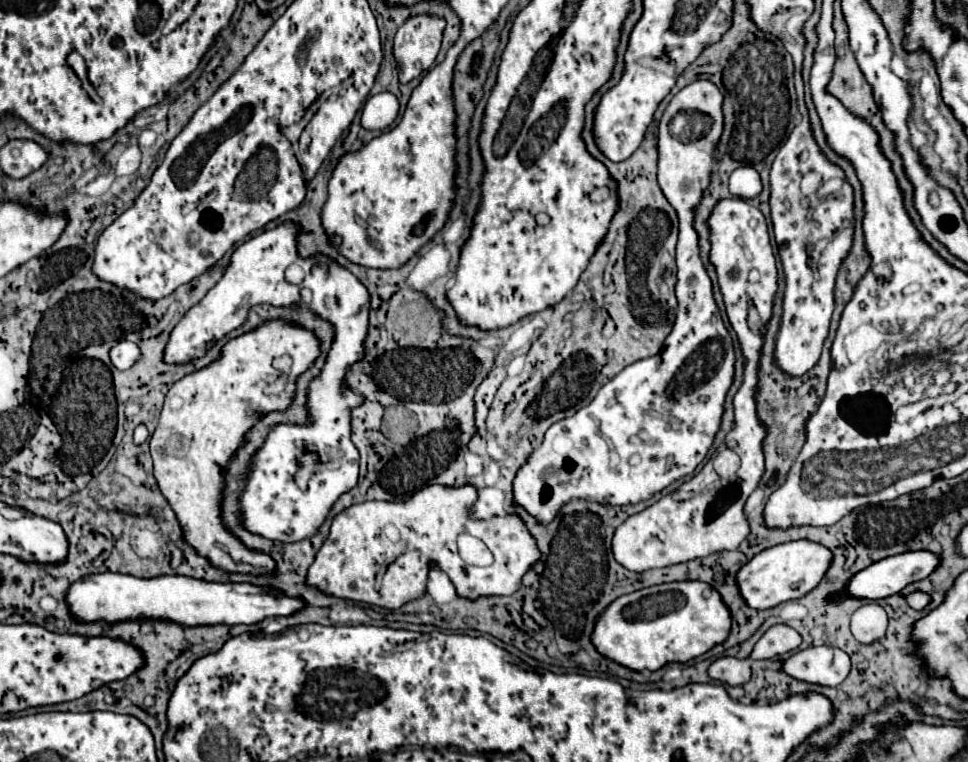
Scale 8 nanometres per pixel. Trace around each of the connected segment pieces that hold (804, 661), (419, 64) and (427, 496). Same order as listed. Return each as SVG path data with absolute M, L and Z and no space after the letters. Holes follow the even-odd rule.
M809 647L781 661L781 671L797 681L837 687L849 673L851 661L837 647Z
M429 13L409 17L395 33L395 59L399 65L399 81L409 83L423 75L441 49L445 19Z
M429 485L419 489L419 493L411 495L407 501L365 501L359 505L351 505L341 511L331 525L331 533L319 553L315 555L313 565L307 573L307 585L323 591L325 595L333 595L339 599L351 599L359 603L377 605L383 609L399 609L401 605L419 599L427 591L427 575L429 563L437 563L443 573L449 575L451 583L457 589L459 597L479 599L487 595L513 595L521 587L523 573L531 569L541 557L535 539L527 531L525 523L519 515L491 517L491 521L473 519L473 503L477 501L477 489L473 485L447 487L447 485ZM469 533L473 537L487 537L487 547L495 557L491 567L473 567L467 565L457 553L457 535Z

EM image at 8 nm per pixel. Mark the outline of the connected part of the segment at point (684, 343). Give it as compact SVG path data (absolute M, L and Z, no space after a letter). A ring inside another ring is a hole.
M695 81L681 89L669 103L663 113L661 125L658 127L658 183L669 203L675 207L679 217L679 241L677 241L677 319L669 337L665 339L665 347L659 357L649 357L635 361L625 367L615 381L609 381L599 389L595 399L579 409L573 417L567 417L555 425L551 425L545 433L541 447L533 451L527 463L519 469L513 481L513 497L515 503L525 507L531 515L535 515L541 523L549 523L555 519L559 507L573 499L595 499L599 503L609 505L629 505L643 499L649 499L657 491L665 489L673 481L691 475L697 465L705 459L709 447L713 445L715 433L721 427L721 415L725 411L725 395L733 383L735 375L735 353L731 345L729 331L721 319L719 307L713 299L713 283L703 267L699 257L699 235L693 227L695 207L701 203L703 191L711 183L711 171L716 164L715 145L723 133L723 95L717 85L711 81ZM685 111L689 115L699 115L699 123L691 123L691 141L681 141L673 137L669 131L669 123L675 113ZM703 115L709 117L707 132L699 137L695 131L703 131Z

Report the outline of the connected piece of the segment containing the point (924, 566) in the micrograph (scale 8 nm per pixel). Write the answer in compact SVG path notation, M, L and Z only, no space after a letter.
M911 551L911 553L901 553L901 555L893 555L893 557L885 557L873 565L869 565L867 569L859 571L851 583L847 585L847 593L851 597L867 597L867 599L883 599L889 595L899 593L903 587L907 587L909 583L915 583L919 579L925 579L927 575L931 575L935 571L935 567L939 565L939 557L935 557L935 553L931 551Z

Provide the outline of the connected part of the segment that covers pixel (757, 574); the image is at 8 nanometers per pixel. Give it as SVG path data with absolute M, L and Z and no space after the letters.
M807 539L789 541L757 553L737 573L737 585L749 607L773 609L779 603L799 599L807 595L811 589L815 589L823 579L823 573L827 573L829 565L831 565L831 551L825 545Z

